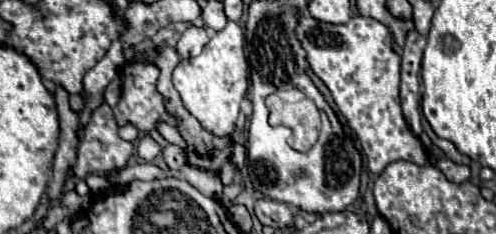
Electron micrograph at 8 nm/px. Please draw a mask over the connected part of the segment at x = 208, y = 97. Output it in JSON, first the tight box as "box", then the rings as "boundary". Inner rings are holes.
{"box":[172,21,251,137],"boundary":[[[228,21],[222,31],[218,31],[202,49],[200,55],[190,59],[180,59],[172,73],[172,81],[184,107],[190,111],[198,123],[220,137],[230,137],[241,109],[251,113],[246,93],[249,86],[250,67],[244,52],[244,33],[238,23]]]}

